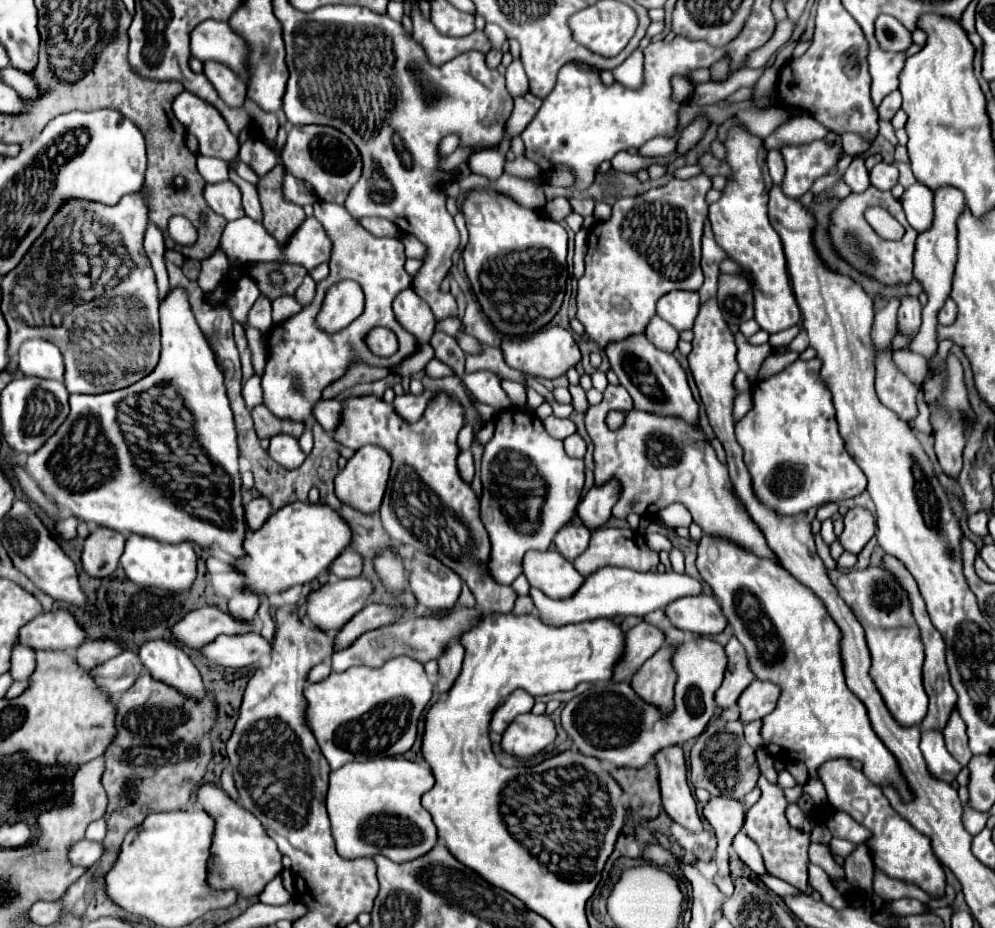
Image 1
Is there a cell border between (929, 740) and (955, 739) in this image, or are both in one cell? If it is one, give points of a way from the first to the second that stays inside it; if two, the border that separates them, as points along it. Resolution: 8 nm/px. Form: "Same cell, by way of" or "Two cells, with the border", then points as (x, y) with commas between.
Two cells, with the border (943, 733), (947, 750), (951, 753), (951, 756), (953, 756), (953, 758), (957, 760), (957, 762), (962, 767)

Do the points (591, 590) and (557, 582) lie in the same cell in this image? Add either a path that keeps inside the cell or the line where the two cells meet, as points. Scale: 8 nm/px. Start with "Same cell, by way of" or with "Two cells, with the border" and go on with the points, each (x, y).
Two cells, with the border (532, 587), (537, 587), (551, 598), (566, 600), (573, 596), (577, 590), (581, 589), (586, 577)

